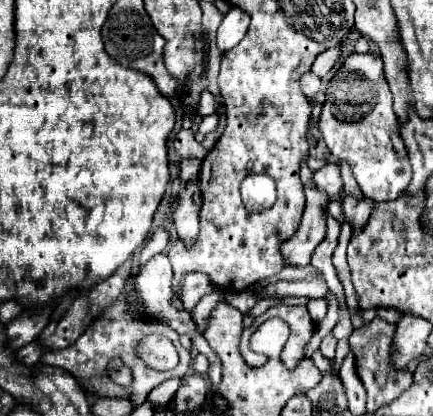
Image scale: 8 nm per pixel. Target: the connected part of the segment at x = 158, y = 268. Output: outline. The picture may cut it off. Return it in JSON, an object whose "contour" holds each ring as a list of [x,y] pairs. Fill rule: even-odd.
{"contour":[[[163,253],[155,255],[155,257],[141,269],[141,273],[135,277],[135,287],[133,287],[133,293],[129,295],[129,311],[131,311],[131,313],[141,313],[145,319],[157,319],[157,321],[161,321],[161,323],[167,323],[167,325],[173,327],[179,335],[189,335],[191,341],[193,341],[193,347],[191,347],[193,355],[203,353],[203,355],[209,357],[211,365],[209,365],[207,377],[209,377],[209,381],[211,381],[212,390],[217,391],[219,383],[221,383],[221,361],[219,361],[219,357],[215,355],[215,351],[205,343],[205,337],[201,335],[201,331],[199,331],[197,325],[193,323],[191,313],[189,313],[189,311],[183,311],[183,309],[179,309],[179,307],[173,305],[175,293],[173,293],[173,287],[171,287],[171,279],[173,279],[173,271],[171,271],[171,263],[169,263],[167,255],[163,255]]]}

